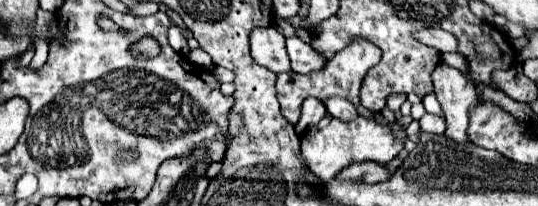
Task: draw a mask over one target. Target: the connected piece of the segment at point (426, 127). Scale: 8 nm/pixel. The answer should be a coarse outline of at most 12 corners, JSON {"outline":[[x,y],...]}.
{"outline":[[437,115],[421,117],[421,131],[445,133],[445,121]]}

